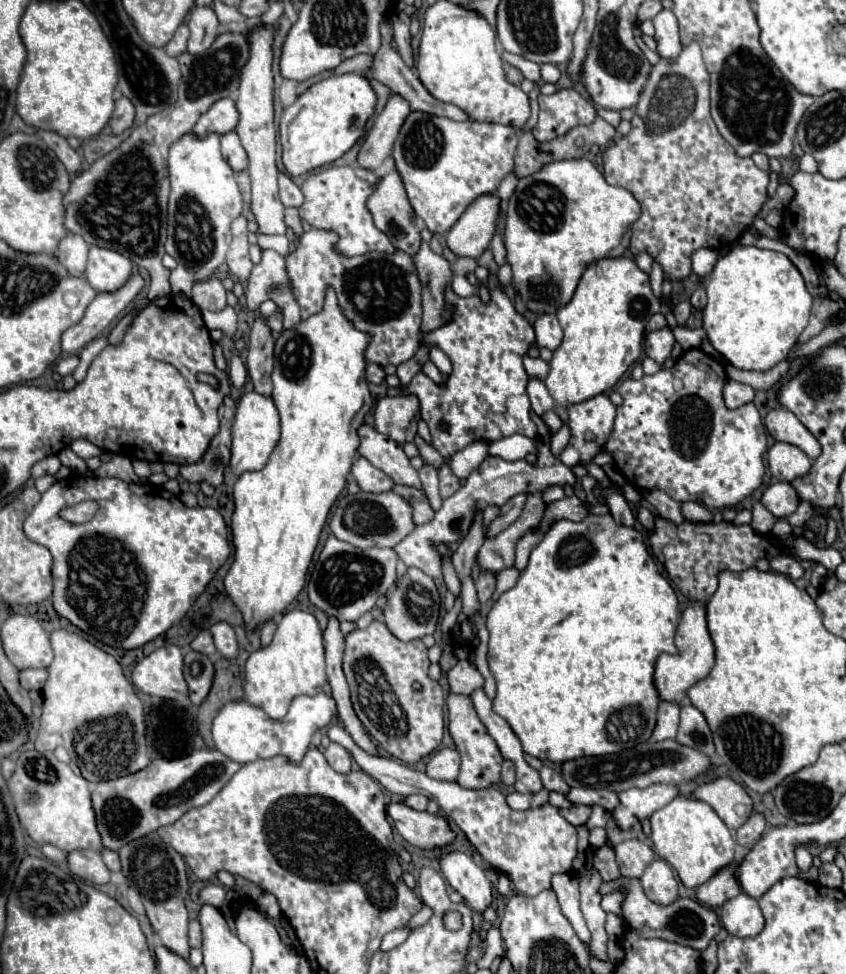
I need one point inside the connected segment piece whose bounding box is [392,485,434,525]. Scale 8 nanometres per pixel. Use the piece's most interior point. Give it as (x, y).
(423, 512)

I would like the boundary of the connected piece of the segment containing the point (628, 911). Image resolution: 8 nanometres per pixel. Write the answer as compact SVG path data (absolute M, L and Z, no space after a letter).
M618 879L618 881L610 881L604 883L600 887L600 893L612 893L620 887L628 889L628 897L622 903L622 911L624 911L624 919L628 925L632 925L642 937L660 937L666 941L674 941L698 951L704 951L708 947L708 943L714 939L714 935L720 931L720 921L714 913L714 909L694 901L694 899L678 899L666 907L652 903L644 893L642 893L642 885L638 879Z

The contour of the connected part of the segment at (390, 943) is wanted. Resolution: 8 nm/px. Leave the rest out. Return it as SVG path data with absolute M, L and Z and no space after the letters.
M402 927L402 929L396 929L396 931L386 933L386 935L382 937L382 945L380 945L380 949L382 949L382 951L390 951L392 947L398 947L402 941L406 941L408 933L410 933L408 927Z

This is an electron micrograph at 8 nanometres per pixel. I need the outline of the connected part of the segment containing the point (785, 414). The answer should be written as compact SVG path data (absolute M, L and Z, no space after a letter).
M774 409L764 419L768 433L776 441L784 441L802 449L810 459L816 459L822 453L818 439L798 421L798 417L788 409Z

